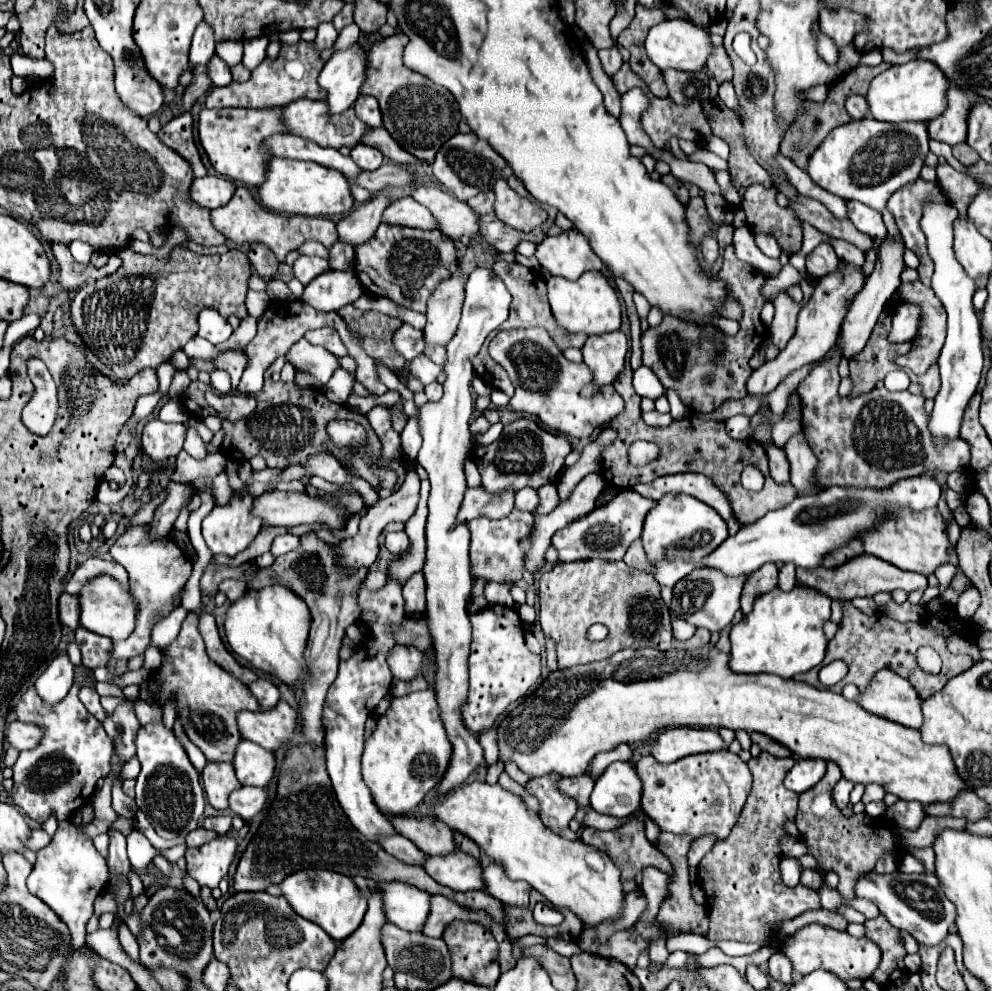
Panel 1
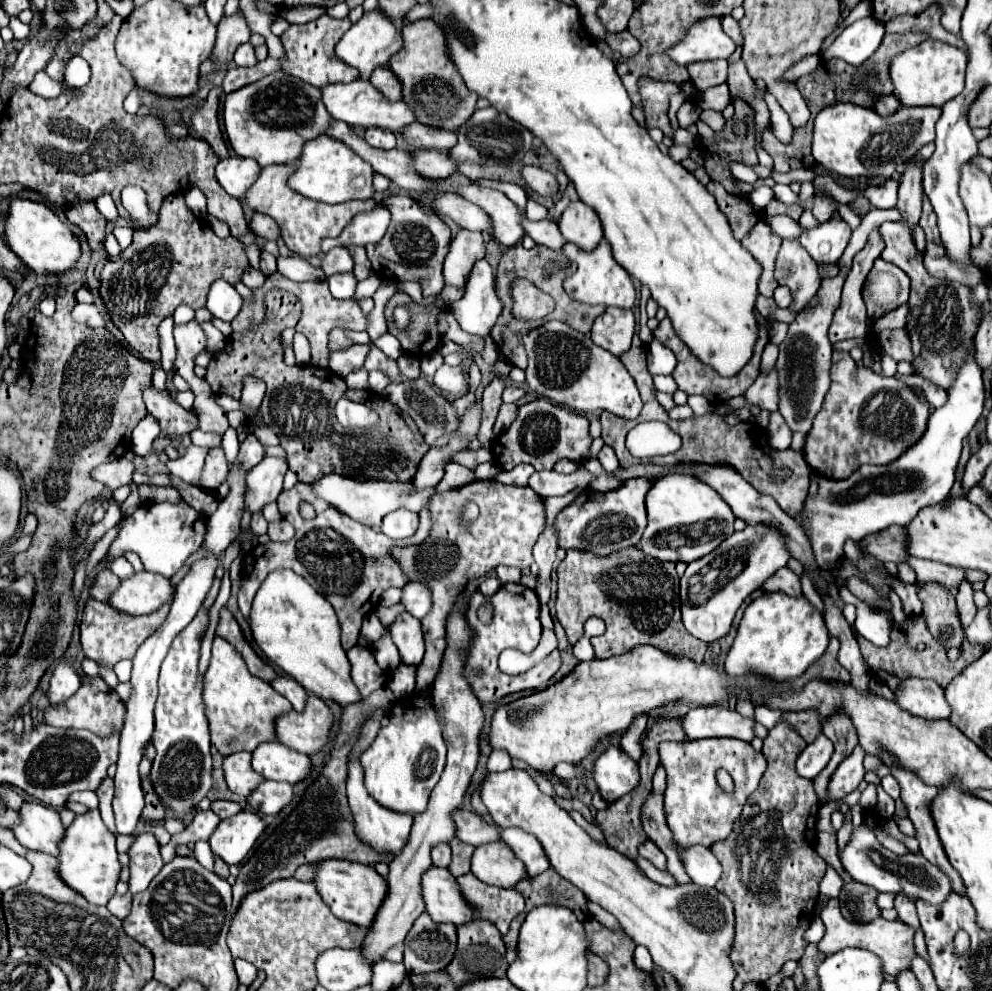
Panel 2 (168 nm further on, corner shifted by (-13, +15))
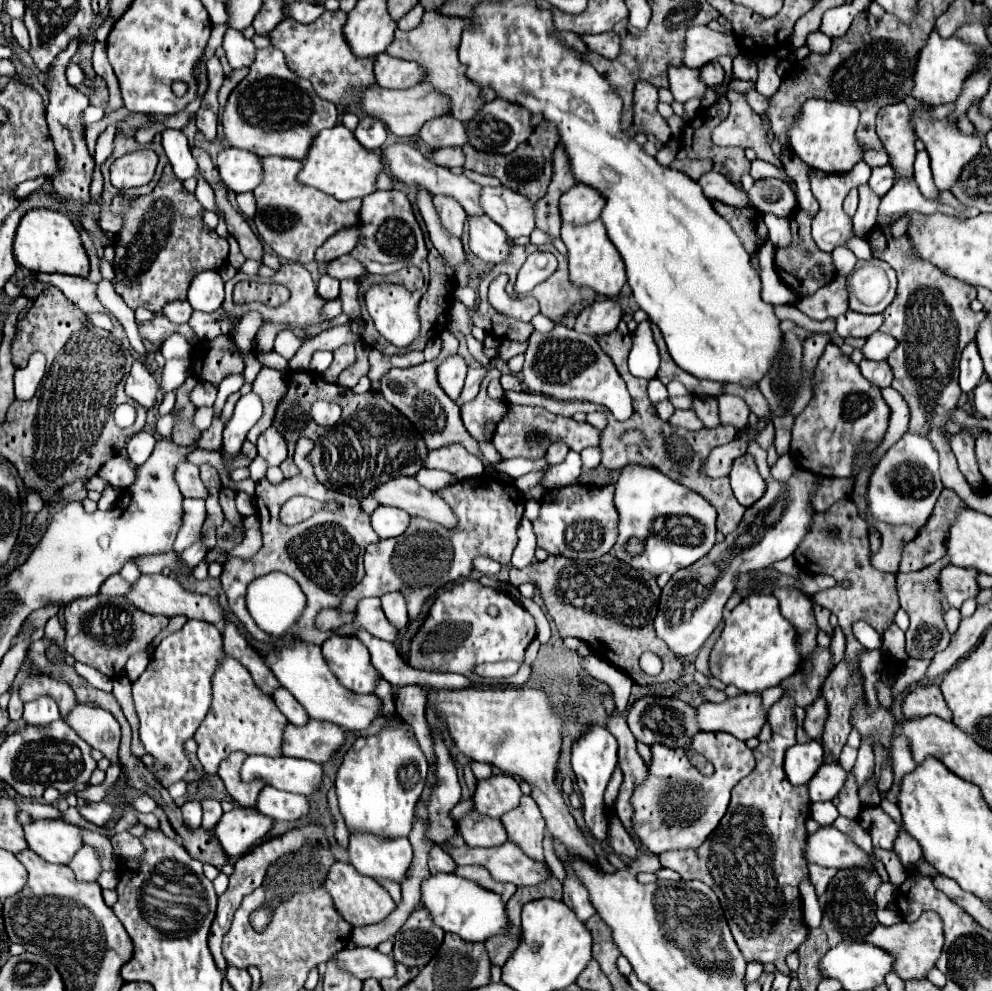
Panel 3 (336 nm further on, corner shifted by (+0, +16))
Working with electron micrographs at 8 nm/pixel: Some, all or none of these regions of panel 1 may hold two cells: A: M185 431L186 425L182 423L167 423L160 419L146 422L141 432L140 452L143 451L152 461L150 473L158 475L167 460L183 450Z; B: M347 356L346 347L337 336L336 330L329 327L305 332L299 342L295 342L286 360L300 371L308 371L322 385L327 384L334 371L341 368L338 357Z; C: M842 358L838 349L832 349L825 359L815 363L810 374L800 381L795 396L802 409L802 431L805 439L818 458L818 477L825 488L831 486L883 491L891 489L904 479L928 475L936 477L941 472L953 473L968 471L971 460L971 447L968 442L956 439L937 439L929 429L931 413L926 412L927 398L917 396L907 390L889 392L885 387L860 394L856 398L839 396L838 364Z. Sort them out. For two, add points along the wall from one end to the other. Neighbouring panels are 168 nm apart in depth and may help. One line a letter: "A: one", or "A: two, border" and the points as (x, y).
A: one
B: two, border (304, 337), (312, 343), (325, 347), (337, 357)
C: one

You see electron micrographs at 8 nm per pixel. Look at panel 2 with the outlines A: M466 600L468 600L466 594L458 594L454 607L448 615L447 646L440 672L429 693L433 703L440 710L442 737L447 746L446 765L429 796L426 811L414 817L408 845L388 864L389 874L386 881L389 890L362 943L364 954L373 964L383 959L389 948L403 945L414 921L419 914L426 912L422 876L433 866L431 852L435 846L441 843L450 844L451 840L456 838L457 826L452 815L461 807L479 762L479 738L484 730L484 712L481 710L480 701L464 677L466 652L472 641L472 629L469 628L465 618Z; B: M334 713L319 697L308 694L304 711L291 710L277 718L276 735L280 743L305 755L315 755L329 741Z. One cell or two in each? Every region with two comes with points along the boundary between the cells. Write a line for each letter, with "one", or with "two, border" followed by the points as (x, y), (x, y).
A: one
B: one

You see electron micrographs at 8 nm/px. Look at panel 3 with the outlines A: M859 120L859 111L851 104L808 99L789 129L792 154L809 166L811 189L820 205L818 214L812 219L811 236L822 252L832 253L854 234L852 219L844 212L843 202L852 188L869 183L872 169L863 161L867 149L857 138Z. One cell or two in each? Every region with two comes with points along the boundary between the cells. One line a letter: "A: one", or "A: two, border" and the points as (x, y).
A: two, border (863, 161), (858, 161), (844, 173), (828, 173), (815, 167), (809, 167)

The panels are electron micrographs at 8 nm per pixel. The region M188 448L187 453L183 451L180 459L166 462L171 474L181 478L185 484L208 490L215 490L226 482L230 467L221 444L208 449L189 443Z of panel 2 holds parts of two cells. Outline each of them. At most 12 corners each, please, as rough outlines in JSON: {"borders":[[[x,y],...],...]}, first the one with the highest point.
{"borders":[[[189,443],[180,459],[169,460],[171,474],[198,486],[208,448]],[[221,444],[208,449],[198,486],[215,490],[230,467]]]}

